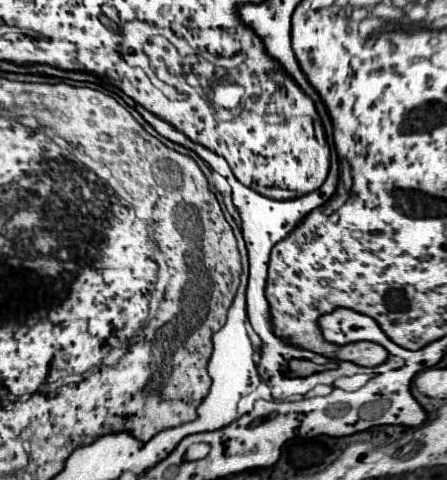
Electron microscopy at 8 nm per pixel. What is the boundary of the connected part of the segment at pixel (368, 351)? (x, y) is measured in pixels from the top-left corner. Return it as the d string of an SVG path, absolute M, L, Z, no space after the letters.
M359 341L355 343L357 343L359 359L365 359L365 365L361 366L375 367L386 361L388 353L386 349L380 345L369 341Z

